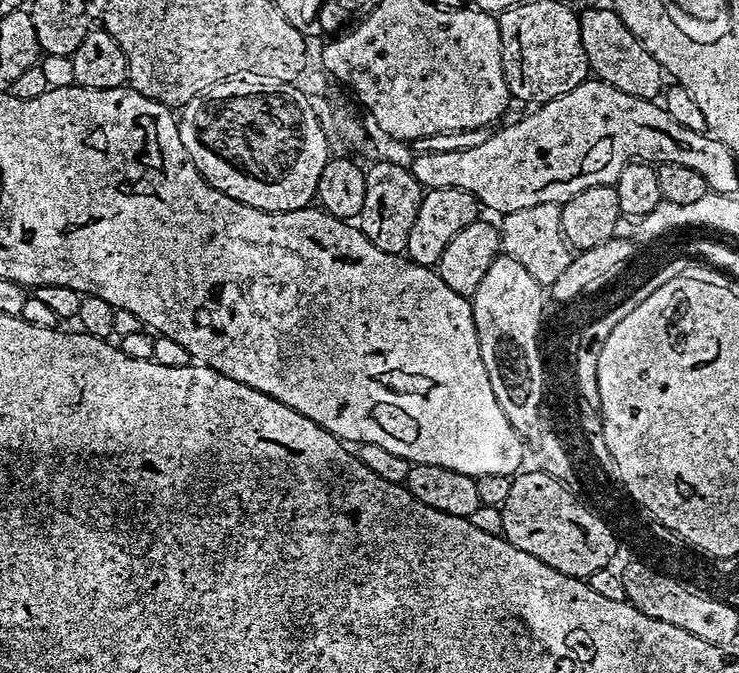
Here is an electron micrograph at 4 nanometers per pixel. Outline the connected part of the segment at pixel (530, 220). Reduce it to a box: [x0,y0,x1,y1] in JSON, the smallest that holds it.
[498,204,574,286]

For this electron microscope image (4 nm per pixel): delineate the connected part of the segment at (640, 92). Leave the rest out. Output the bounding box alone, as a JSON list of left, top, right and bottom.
[579,6,666,101]

